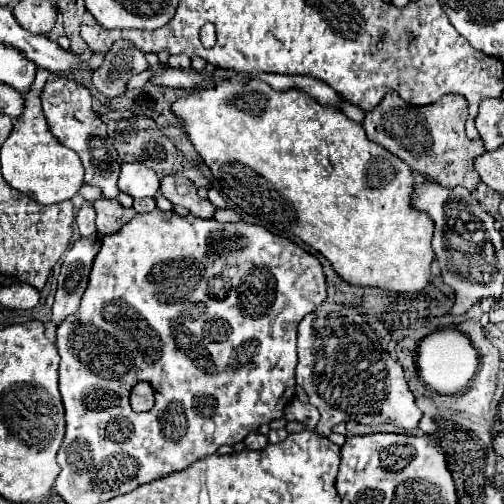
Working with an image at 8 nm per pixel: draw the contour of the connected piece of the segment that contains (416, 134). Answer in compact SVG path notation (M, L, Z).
M391 91L377 109L365 115L363 127L371 141L397 155L419 175L429 177L441 185L461 185L473 191L479 183L479 173L475 171L473 161L485 153L485 147L481 139L469 139L465 135L465 119L467 101L461 95L445 95L431 105L413 107L405 103L395 91Z

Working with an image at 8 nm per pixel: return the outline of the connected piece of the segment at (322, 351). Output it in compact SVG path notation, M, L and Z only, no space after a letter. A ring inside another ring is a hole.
M337 303L319 305L299 323L299 363L297 385L305 389L309 401L319 409L321 421L317 433L327 437L331 427L341 421L365 425L393 423L407 431L415 429L421 411L403 377L403 367L381 349L375 331L355 311Z

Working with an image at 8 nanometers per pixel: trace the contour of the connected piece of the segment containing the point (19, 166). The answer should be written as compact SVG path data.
M37 67L35 81L31 85L31 91L25 95L25 111L15 121L11 135L7 137L3 149L1 149L1 169L3 179L17 191L29 195L41 205L53 205L71 199L77 195L79 187L83 185L83 165L71 149L63 147L57 137L49 131L49 125L45 121L43 109L41 109L41 89L45 87L49 77L49 71Z

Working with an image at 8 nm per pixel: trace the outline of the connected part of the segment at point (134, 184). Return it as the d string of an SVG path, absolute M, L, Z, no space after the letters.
M123 163L121 165L121 177L119 177L119 189L133 199L143 197L157 197L159 193L159 177L153 173L153 169L141 165L141 163Z

